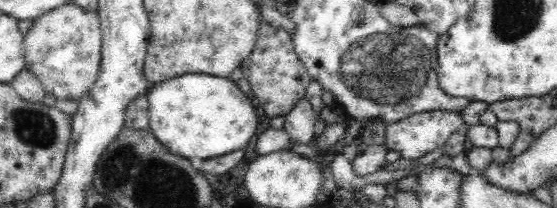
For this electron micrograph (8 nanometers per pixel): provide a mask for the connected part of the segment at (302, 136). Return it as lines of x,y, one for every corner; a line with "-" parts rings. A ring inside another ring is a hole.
301,99
285,115
283,130
288,133
288,137
293,144
310,145
314,137
314,123
317,119
314,116
312,105
305,99

